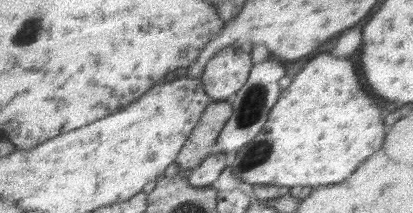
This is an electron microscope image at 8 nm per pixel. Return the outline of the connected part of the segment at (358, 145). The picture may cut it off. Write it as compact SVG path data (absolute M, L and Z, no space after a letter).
M322 53L306 63L302 73L298 73L286 89L286 97L277 102L278 109L273 108L269 113L267 123L258 135L258 141L249 141L250 145L246 144L246 149L237 151L230 165L234 175L251 185L286 186L294 191L304 186L317 188L340 183L350 177L358 169L358 165L380 151L384 143L384 121L380 117L380 107L362 87L356 71L358 69L354 61L332 57L330 53Z

